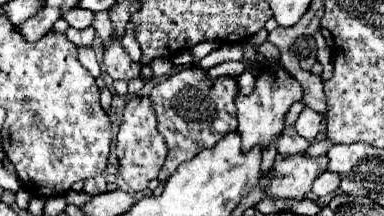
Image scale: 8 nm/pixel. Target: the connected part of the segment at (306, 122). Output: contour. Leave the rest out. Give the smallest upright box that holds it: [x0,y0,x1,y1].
[296,108,322,140]

